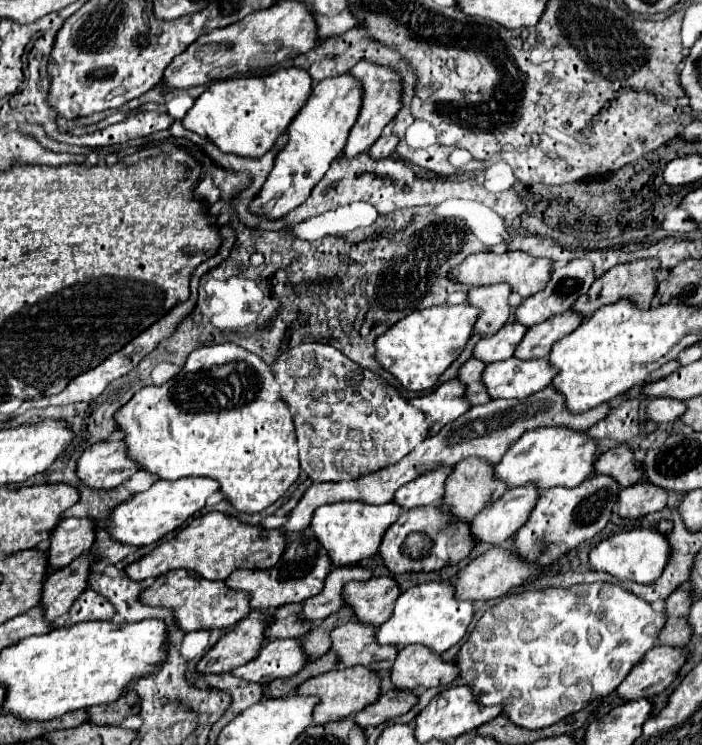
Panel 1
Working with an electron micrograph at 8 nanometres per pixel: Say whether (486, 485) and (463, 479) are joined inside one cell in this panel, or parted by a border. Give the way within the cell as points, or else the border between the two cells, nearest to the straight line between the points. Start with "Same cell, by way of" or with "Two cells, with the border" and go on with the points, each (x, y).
Same cell, by way of (468, 484)

